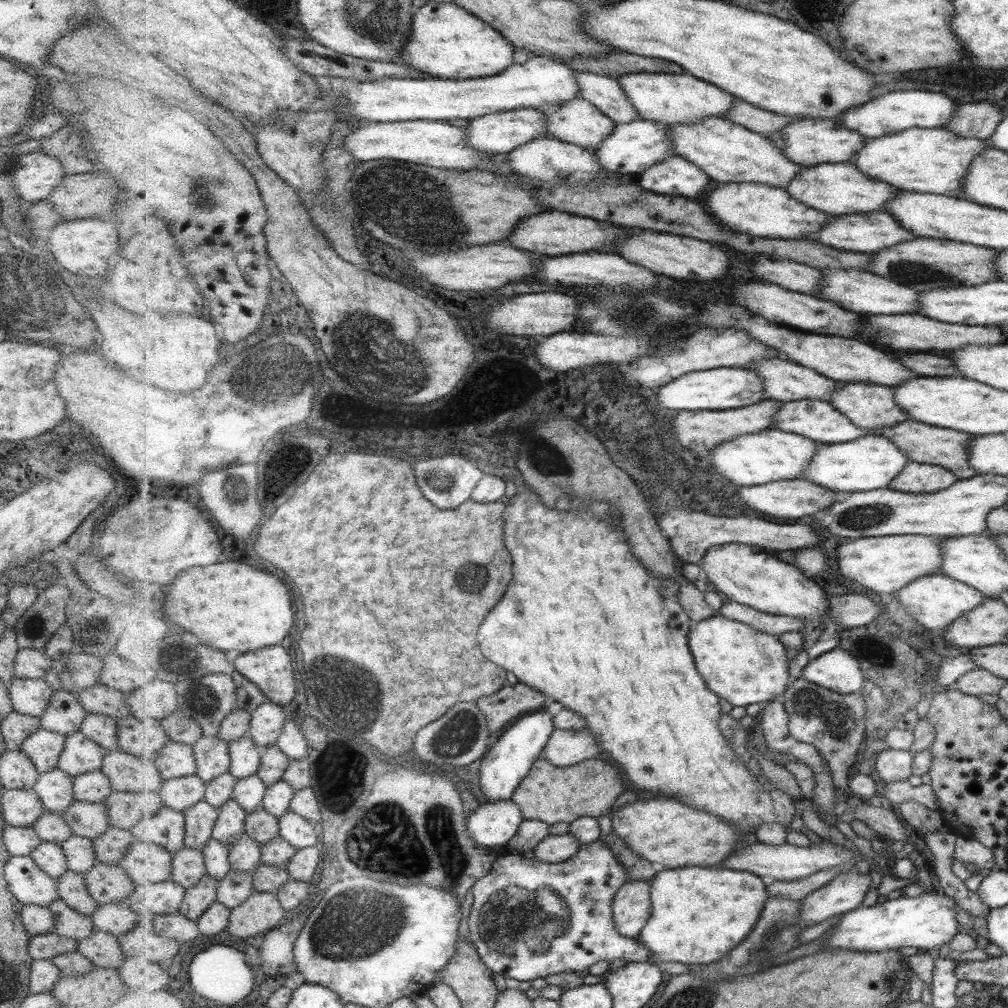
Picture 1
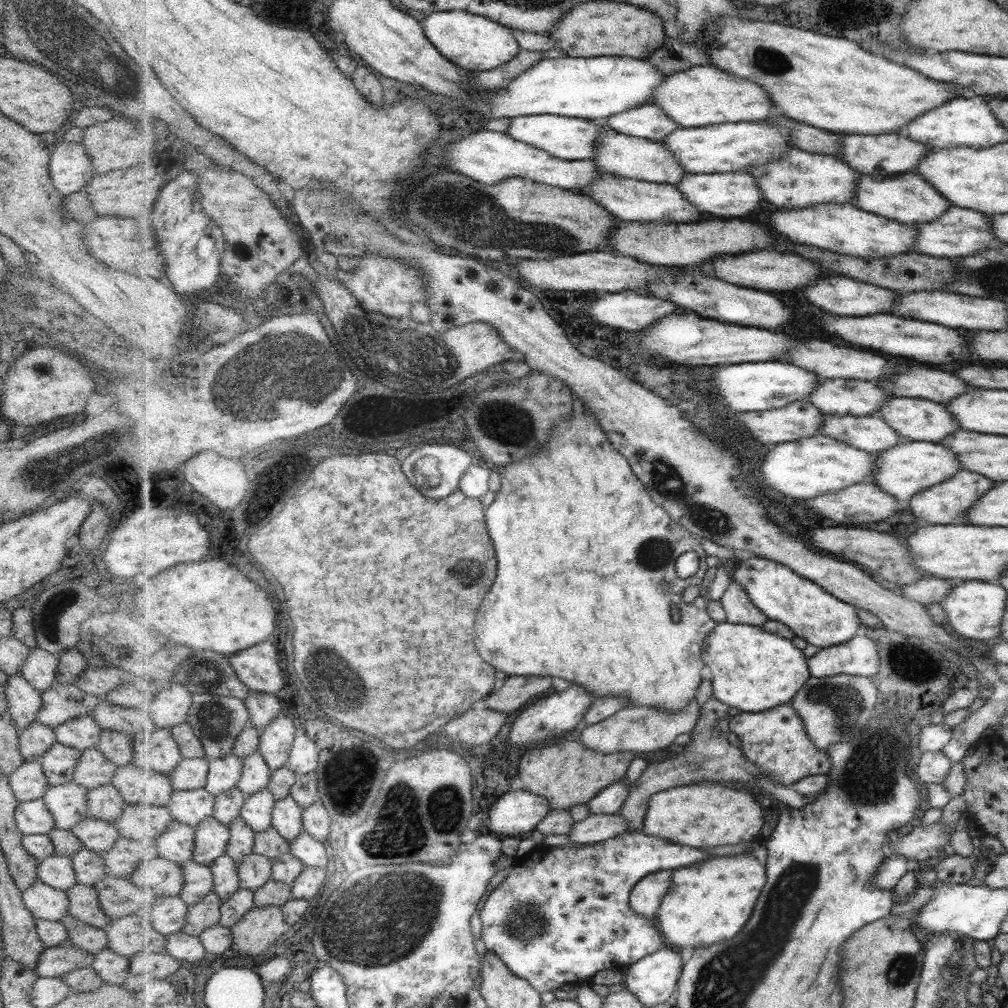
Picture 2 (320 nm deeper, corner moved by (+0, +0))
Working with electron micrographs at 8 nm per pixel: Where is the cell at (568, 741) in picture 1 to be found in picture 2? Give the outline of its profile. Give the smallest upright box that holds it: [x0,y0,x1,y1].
[579,697,700,753]

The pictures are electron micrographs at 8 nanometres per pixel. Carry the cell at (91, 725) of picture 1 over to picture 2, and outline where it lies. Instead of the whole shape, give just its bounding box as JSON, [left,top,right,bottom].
[95,730,132,767]

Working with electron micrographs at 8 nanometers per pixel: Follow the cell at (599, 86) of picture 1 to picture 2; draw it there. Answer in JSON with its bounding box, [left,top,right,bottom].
[604,103,681,143]

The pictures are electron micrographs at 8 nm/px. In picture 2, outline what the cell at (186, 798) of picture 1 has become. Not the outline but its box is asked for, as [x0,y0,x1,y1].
[168,789,216,829]

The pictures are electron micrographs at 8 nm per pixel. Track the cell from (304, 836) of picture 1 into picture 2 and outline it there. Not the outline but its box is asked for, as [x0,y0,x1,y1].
[290,831,331,868]

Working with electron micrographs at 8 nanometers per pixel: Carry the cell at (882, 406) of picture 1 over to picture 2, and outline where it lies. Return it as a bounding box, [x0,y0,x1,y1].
[877,396,960,443]

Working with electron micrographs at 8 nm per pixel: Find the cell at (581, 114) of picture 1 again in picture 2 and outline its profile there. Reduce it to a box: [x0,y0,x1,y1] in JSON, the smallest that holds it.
[595,125,688,184]

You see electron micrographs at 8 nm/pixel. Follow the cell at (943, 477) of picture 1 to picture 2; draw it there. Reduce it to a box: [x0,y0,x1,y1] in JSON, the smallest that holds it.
[908,468,995,525]

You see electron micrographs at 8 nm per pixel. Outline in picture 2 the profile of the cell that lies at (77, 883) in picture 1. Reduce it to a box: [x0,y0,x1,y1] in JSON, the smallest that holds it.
[65,883,110,930]

